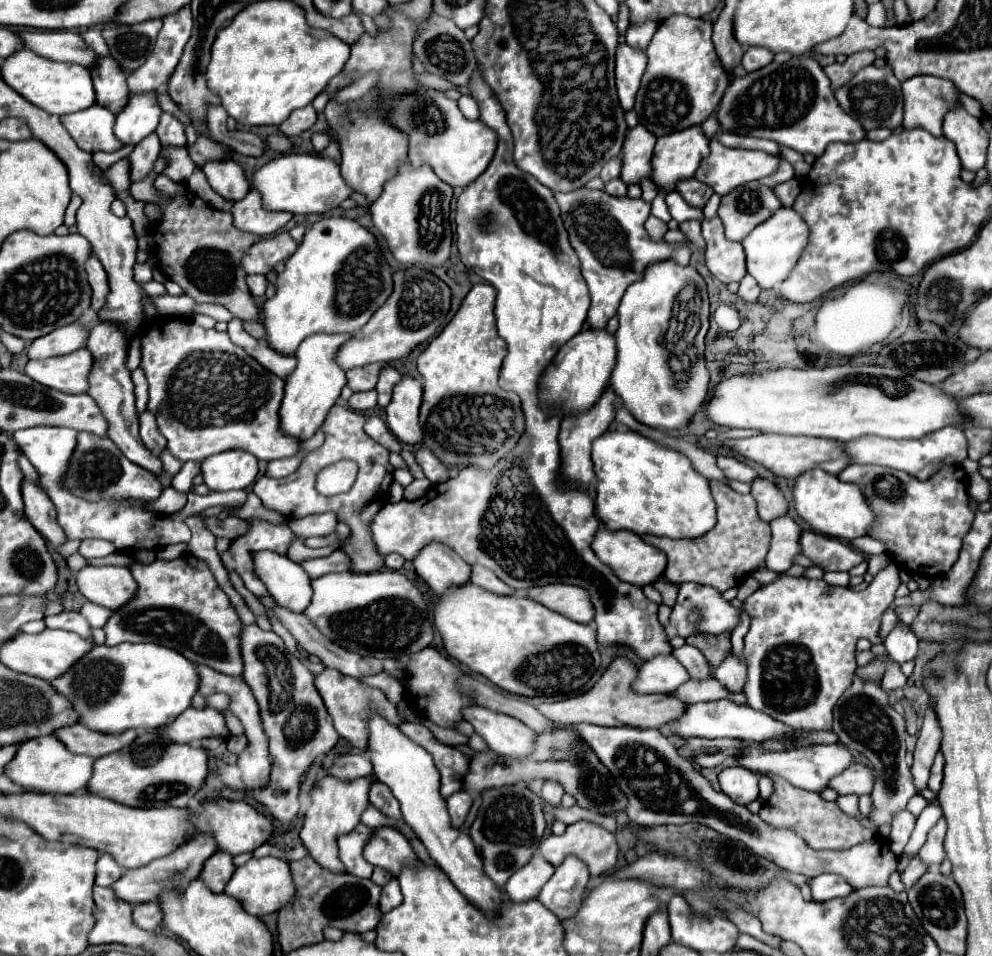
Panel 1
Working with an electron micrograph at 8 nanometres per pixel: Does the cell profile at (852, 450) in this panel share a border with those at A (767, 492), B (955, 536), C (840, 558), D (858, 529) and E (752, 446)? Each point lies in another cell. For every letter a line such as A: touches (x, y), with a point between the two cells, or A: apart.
A: apart
B: touches (903, 470)
C: apart
D: apart
E: touches (845, 454)

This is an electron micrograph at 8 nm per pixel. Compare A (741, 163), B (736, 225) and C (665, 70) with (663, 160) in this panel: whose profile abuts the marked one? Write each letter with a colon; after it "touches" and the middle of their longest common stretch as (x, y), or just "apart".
A: touches (702, 159)
B: apart
C: touches (679, 130)

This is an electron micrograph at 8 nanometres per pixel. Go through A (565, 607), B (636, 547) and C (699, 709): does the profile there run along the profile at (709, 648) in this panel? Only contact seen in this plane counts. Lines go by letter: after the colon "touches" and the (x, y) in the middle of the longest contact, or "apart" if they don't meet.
A: apart
B: apart
C: apart

